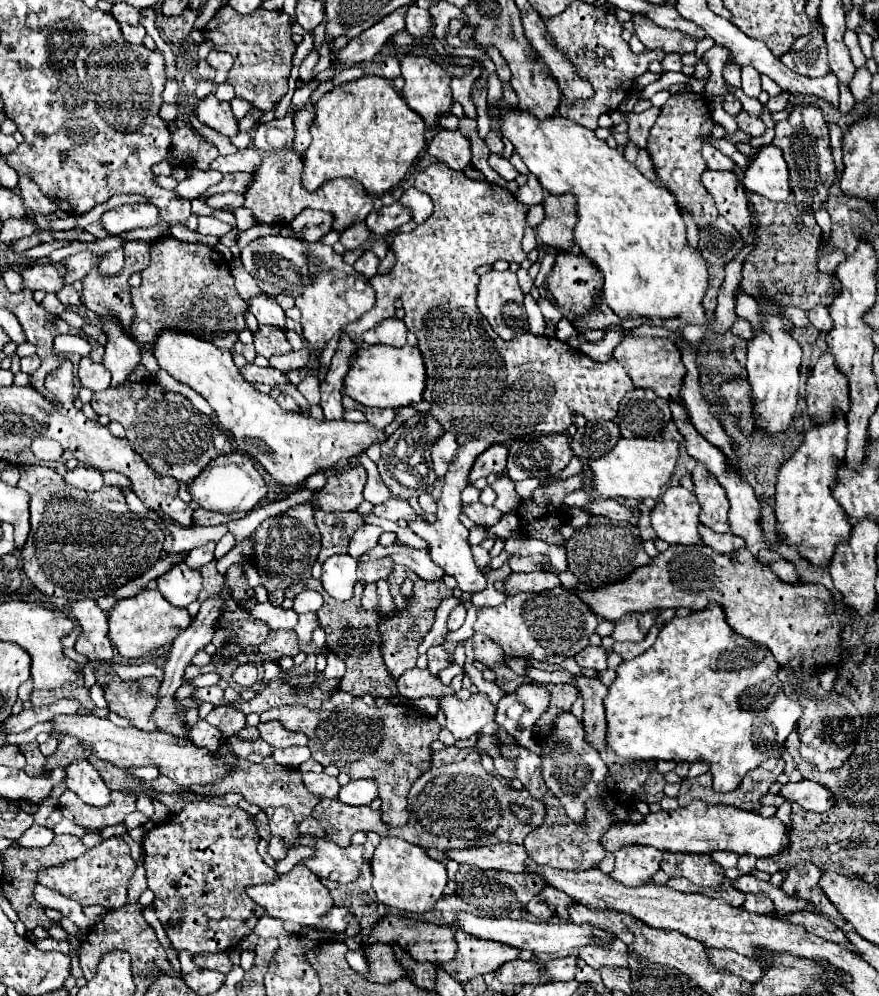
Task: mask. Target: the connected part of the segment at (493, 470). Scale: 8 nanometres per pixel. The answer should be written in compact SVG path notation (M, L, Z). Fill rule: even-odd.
M493 444L491 448L487 448L481 456L477 456L473 468L471 468L471 482L481 478L481 476L489 476L489 474L497 474L503 472L505 464L507 464L507 446L505 444Z

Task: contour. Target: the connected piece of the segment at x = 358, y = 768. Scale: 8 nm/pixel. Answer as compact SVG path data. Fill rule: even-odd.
M361 698L351 704L337 706L333 712L305 710L297 706L273 708L261 714L261 722L279 720L291 732L305 732L309 738L309 750L313 758L323 766L337 766L351 780L367 778L377 780L379 796L383 800L383 822L391 826L403 826L407 822L407 794L413 782L431 766L429 744L439 736L439 724L433 718L411 718L399 722L399 704L387 704L383 708L367 706Z

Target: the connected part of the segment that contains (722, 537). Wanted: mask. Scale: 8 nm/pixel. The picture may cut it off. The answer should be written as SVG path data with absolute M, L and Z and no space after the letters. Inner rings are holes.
M699 524L699 534L703 538L703 542L707 546L711 546L715 552L727 554L727 552L737 552L741 548L745 548L745 540L741 540L741 536L733 536L733 534L717 534L709 528L705 528L703 524Z

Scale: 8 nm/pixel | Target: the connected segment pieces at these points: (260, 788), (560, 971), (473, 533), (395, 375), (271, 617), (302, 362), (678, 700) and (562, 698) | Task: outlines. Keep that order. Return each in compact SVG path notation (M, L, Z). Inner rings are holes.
M221 742L219 746L219 752L217 752L217 760L225 760L229 764L229 768L233 768L233 772L229 772L229 776L223 776L221 780L217 780L217 786L215 782L213 784L205 784L201 788L181 788L177 784L173 784L173 780L169 780L167 776L159 776L151 782L147 782L155 792L183 792L183 790L191 790L195 794L227 794L227 792L239 792L245 796L245 800L249 804L257 804L265 810L267 818L269 818L269 826L271 826L271 840L269 840L269 854L275 858L275 860L283 860L289 852L289 844L295 844L295 840L301 838L299 834L299 824L311 814L311 810L319 804L319 796L313 796L311 792L307 792L307 788L303 786L303 780L301 780L301 774L295 770L295 768L277 768L277 762L267 756L263 762L259 764L253 764L245 758L239 758L235 756L233 748L229 742Z
M568 956L549 960L545 964L547 972L553 976L553 980L573 980L577 970L577 956Z
M475 525L469 529L468 542L472 545L480 544L485 538L493 538L494 535L486 532L482 526Z
M363 344L357 350L357 360L351 364L351 370L345 376L343 394L371 408L399 408L423 400L425 380L427 368L417 346L405 344L401 348L389 348L385 344Z
M257 602L249 610L249 614L253 618L267 622L267 626L273 630L293 630L297 626L297 620L299 620L299 614L295 610L283 610L283 608L269 604L269 602L265 602L265 604Z
M301 348L299 351L290 351L283 356L271 356L269 358L269 366L281 370L281 372L291 372L291 370L297 370L297 368L303 368L309 362L309 350L307 348Z
M715 602L709 604L701 612L691 612L689 616L683 616L683 618L675 616L673 620L665 622L655 644L647 652L643 652L635 660L619 664L617 678L615 678L615 682L609 688L609 694L605 698L607 742L617 756L631 758L631 760L651 760L653 758L653 760L673 760L673 762L709 762L709 770L713 774L713 784L715 784L717 792L733 792L749 770L757 768L761 762L765 762L769 758L779 758L783 754L785 740L793 732L797 720L801 718L801 712L805 710L803 704L785 696L783 686L777 678L777 672L779 672L779 664L775 662L773 654L747 654L747 638L739 636L737 632L733 632L733 628L729 628L723 608L717 606Z
M546 684L545 686L550 692L549 730L551 730L551 728L553 728L555 714L559 714L559 712L563 712L563 710L569 710L571 704L575 702L575 698L577 698L577 688L571 686L571 684Z

